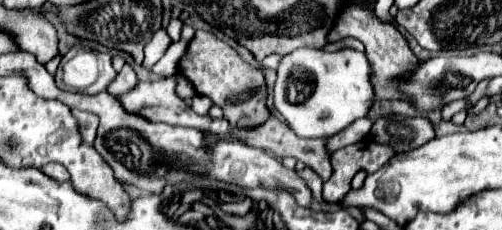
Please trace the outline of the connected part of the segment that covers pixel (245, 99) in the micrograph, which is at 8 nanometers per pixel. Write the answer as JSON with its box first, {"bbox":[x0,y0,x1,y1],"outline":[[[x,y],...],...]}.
{"bbox":[179,31,271,129],"outline":[[[209,31],[195,33],[183,59],[179,61],[179,73],[193,83],[193,89],[199,95],[209,97],[213,105],[223,109],[223,119],[227,119],[231,127],[253,129],[271,117],[267,109],[267,83],[263,71],[245,63],[233,47]]]}

